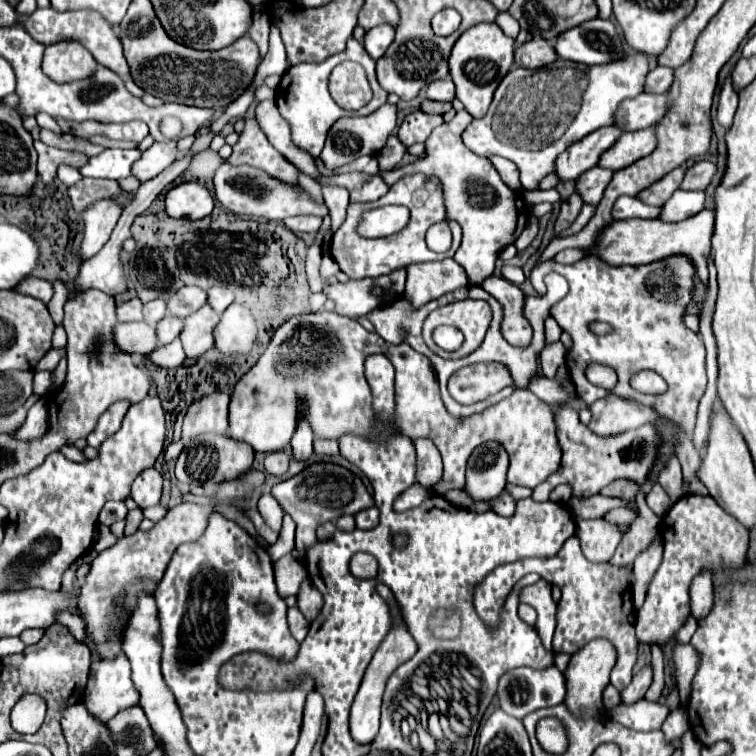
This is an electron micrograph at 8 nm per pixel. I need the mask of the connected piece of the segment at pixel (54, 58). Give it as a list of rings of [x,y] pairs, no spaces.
[[[56,42],[46,46],[42,70],[54,82],[72,82],[80,78],[88,78],[98,64],[92,54],[80,46],[80,42]]]

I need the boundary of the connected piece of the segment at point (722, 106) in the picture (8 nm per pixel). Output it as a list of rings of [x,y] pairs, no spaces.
[[[728,74],[718,94],[718,110],[716,110],[716,120],[726,130],[732,126],[732,116],[736,112],[736,106],[738,106],[738,94],[732,86],[732,74]]]

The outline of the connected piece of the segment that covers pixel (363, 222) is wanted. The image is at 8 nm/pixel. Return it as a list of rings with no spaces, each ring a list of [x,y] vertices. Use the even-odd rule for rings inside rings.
[[[380,206],[374,210],[362,212],[356,232],[362,238],[390,236],[404,230],[404,226],[408,226],[408,218],[410,218],[410,212],[406,206]]]

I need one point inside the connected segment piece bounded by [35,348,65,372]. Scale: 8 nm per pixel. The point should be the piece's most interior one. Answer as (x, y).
(49, 362)

